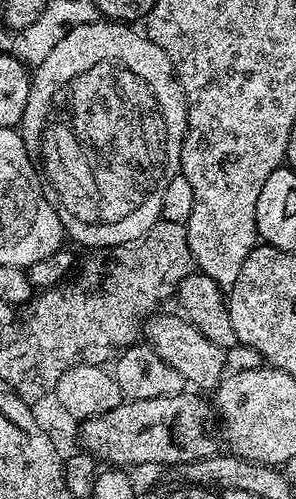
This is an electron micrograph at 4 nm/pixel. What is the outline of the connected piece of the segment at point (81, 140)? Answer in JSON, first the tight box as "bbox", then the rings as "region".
{"bbox":[31,20,188,248],"region":[[[115,20],[82,24],[70,31],[62,40],[58,40],[58,44],[52,49],[50,56],[43,58],[31,75],[33,95],[41,94],[44,98],[56,98],[56,103],[52,106],[52,115],[49,116],[48,123],[44,126],[44,135],[40,138],[40,154],[44,157],[42,170],[50,186],[50,181],[52,181],[58,202],[58,197],[60,197],[59,205],[65,211],[68,209],[84,225],[84,230],[80,230],[76,234],[77,240],[84,245],[84,248],[117,246],[127,242],[137,242],[139,238],[143,238],[151,231],[154,223],[161,221],[162,196],[166,196],[166,184],[170,184],[170,180],[174,180],[174,176],[180,173],[180,153],[184,143],[184,133],[188,130],[188,103],[184,100],[184,89],[180,87],[180,79],[177,78],[176,71],[171,60],[166,56],[166,52],[162,52],[162,48],[158,48],[158,44],[154,44],[152,39],[141,31],[140,35],[138,31],[132,29],[136,28]]]}

